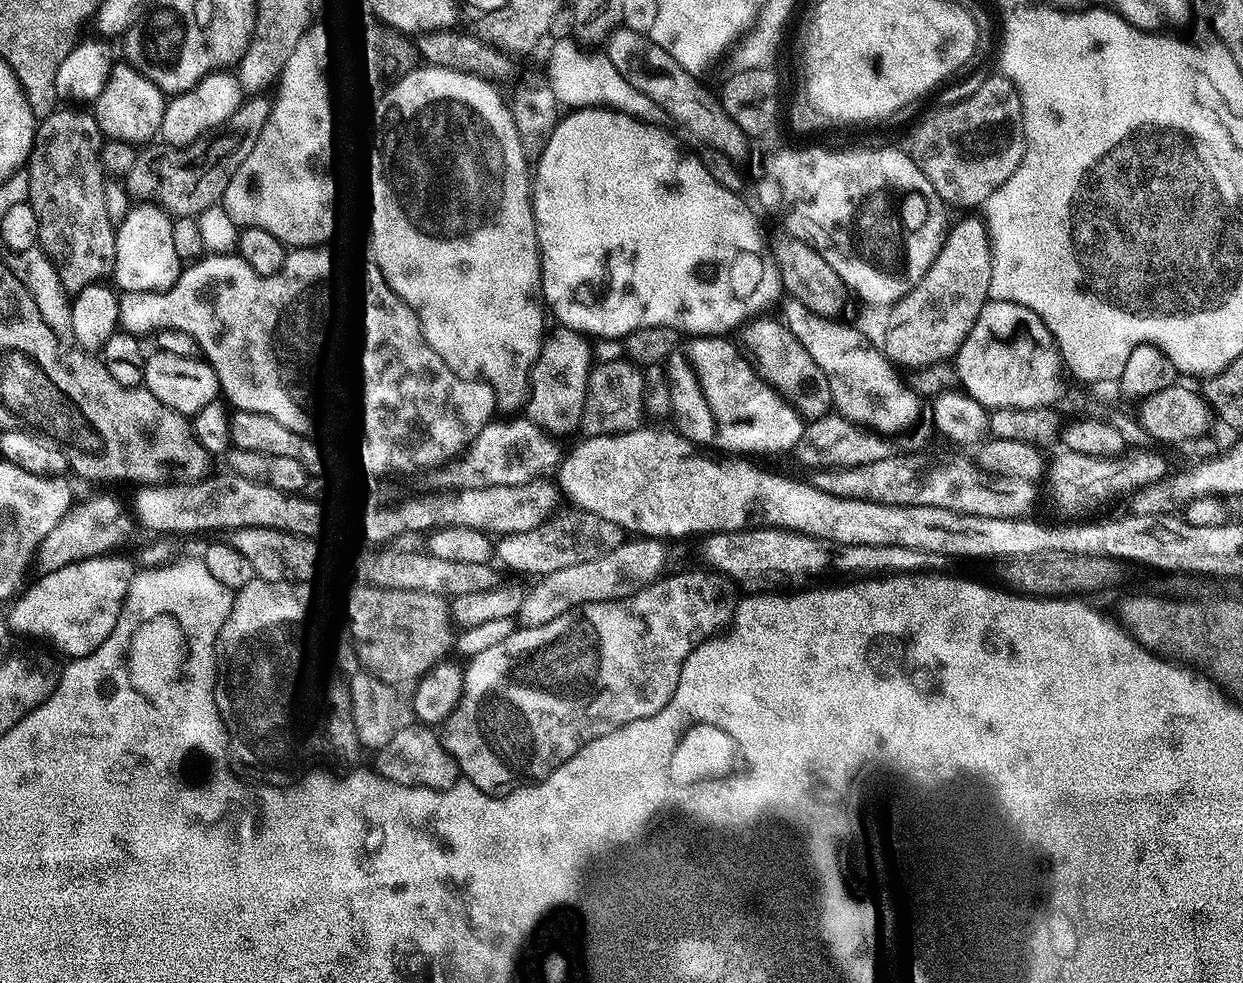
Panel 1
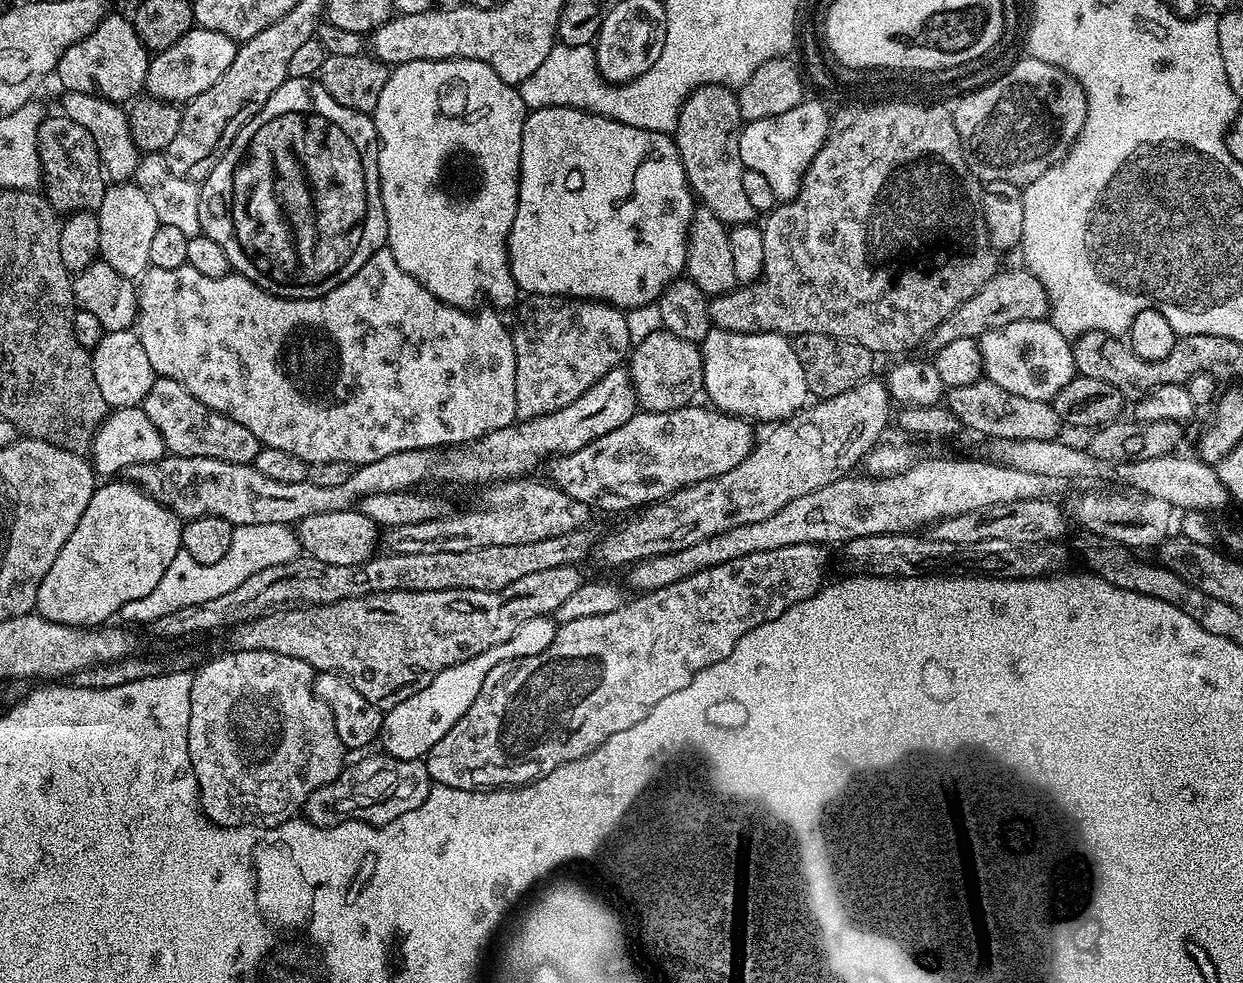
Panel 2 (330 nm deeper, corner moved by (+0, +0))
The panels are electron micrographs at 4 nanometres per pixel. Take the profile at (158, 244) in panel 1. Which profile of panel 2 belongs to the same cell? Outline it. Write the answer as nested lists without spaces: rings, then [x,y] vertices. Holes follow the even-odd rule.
[[[134,182],[113,183],[105,187],[102,206],[98,209],[100,218],[100,255],[118,274],[129,278],[139,278],[148,271],[150,265],[150,245],[154,230],[158,230],[159,218],[154,212],[146,194]]]

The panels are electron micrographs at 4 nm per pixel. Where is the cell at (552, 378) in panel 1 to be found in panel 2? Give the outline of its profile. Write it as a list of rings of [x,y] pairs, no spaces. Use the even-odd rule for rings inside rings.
[[[529,295],[524,305],[519,305],[520,313],[517,314],[516,328],[511,329],[512,345],[514,346],[514,354],[516,355],[516,365],[514,366],[514,410],[516,411],[516,420],[536,419],[542,415],[550,415],[559,408],[564,408],[568,404],[574,402],[579,396],[591,387],[594,387],[604,375],[610,370],[621,367],[625,363],[626,357],[630,352],[630,330],[626,330],[626,318],[621,309],[614,308],[610,304],[603,303],[598,300],[581,300],[571,296],[537,296]]]

